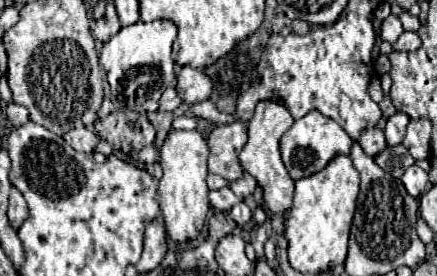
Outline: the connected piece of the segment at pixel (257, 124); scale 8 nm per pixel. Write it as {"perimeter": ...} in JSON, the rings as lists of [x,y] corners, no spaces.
{"perimeter":[[[261,100],[255,106],[255,114],[253,118],[247,122],[249,128],[249,140],[239,156],[241,166],[245,172],[249,172],[259,186],[263,188],[263,204],[269,212],[275,214],[283,214],[291,208],[291,198],[293,198],[293,180],[287,174],[287,168],[281,162],[281,152],[279,152],[279,140],[285,134],[285,130],[289,130],[289,126],[293,126],[293,116],[289,114],[285,102],[273,102],[273,100]]]}

